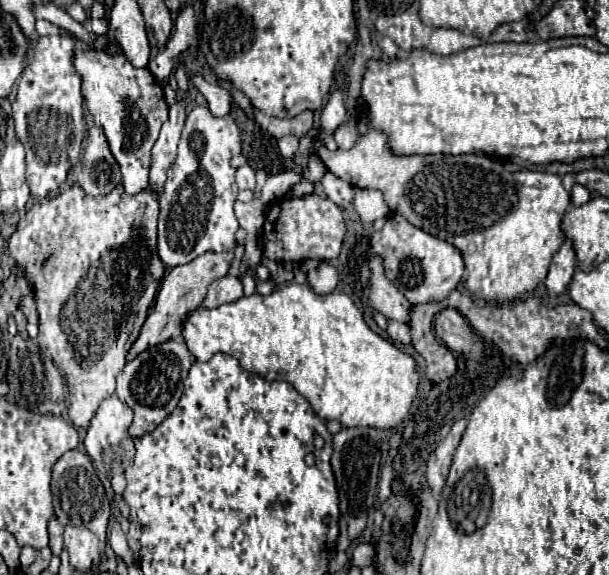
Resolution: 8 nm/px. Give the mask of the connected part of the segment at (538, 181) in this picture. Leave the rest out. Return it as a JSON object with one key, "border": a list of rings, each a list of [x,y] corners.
{"border":[[[369,129],[357,143],[353,149],[345,151],[345,149],[337,149],[337,151],[329,151],[327,147],[321,147],[319,151],[319,157],[321,161],[325,163],[325,167],[337,175],[339,179],[351,183],[353,187],[367,187],[367,189],[377,189],[385,195],[385,201],[389,205],[389,209],[393,213],[399,213],[403,215],[411,225],[423,229],[425,233],[437,237],[437,239],[443,239],[447,241],[449,245],[453,245],[455,249],[461,251],[463,255],[463,261],[465,261],[465,271],[467,271],[467,279],[465,279],[465,287],[467,291],[471,291],[475,297],[479,299],[485,299],[485,301],[515,301],[519,297],[525,297],[529,293],[535,291],[535,287],[547,277],[547,269],[549,269],[549,263],[553,259],[553,255],[559,251],[561,243],[563,243],[563,231],[561,231],[561,221],[563,221],[563,215],[569,207],[569,193],[563,189],[561,185],[561,177],[559,175],[551,175],[551,173],[539,173],[539,171],[517,171],[517,173],[509,173],[505,171],[505,167],[501,165],[501,161],[489,157],[489,155],[393,155],[389,149],[387,149],[387,137],[385,133],[381,131],[375,131],[375,129]]]}

